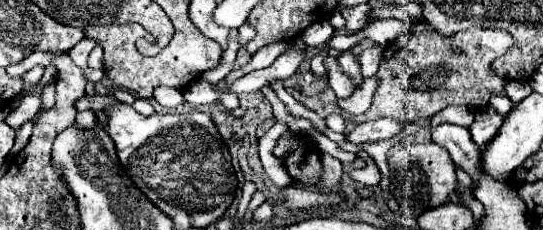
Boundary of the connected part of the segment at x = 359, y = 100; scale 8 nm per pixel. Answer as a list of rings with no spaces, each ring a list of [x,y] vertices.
[[[376,75],[364,79],[362,85],[352,93],[350,99],[346,99],[346,101],[340,99],[338,105],[340,105],[344,111],[352,113],[352,115],[362,115],[362,113],[366,113],[368,107],[370,107],[370,103],[372,103],[372,95],[374,95],[374,91],[376,91],[376,87],[378,87],[378,81],[380,81],[380,79],[378,79]]]

